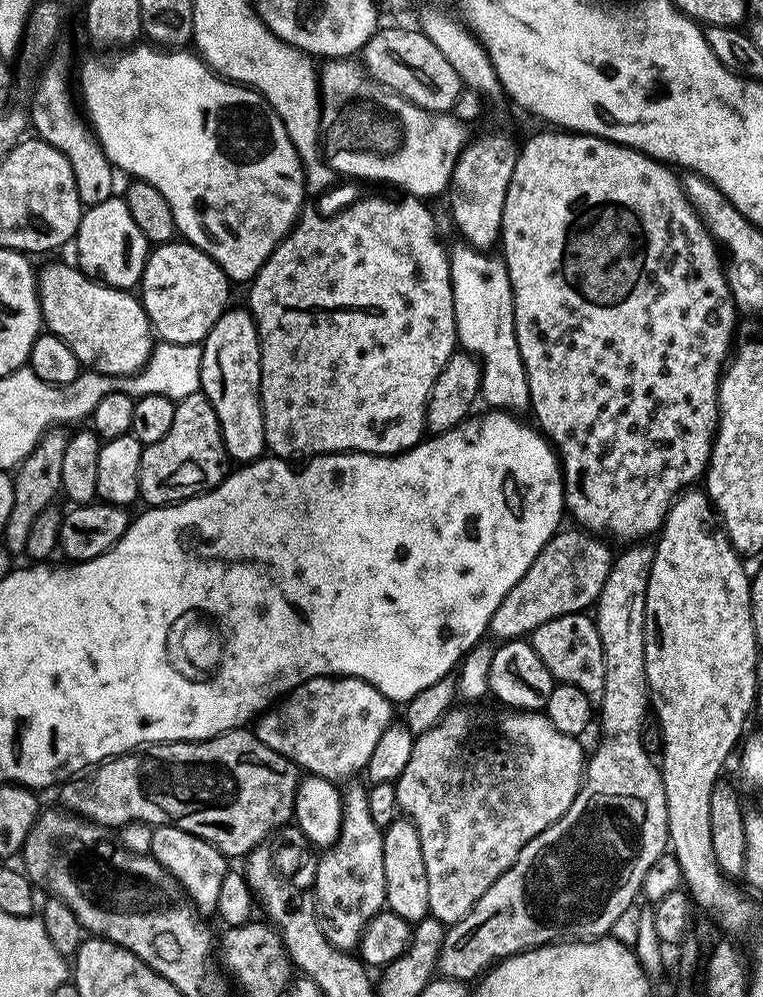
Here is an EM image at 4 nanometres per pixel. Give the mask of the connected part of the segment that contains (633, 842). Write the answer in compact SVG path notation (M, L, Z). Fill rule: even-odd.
M632 542L625 548L628 548L625 552L615 553L606 586L602 586L602 594L594 605L594 619L602 638L606 666L606 686L602 690L602 702L598 705L598 728L600 724L604 731L604 745L593 756L591 753L586 764L586 779L581 783L580 793L570 810L566 810L558 822L542 830L542 834L526 842L510 870L506 870L506 874L502 874L502 878L498 878L498 882L494 882L494 886L474 902L471 910L457 924L445 931L439 967L449 980L475 981L507 956L541 948L543 944L607 937L622 912L637 903L646 870L650 870L650 866L654 866L669 847L664 777L657 761L642 743L642 733L646 728L644 715L650 712L644 657L646 586L650 582L656 549L648 542Z

